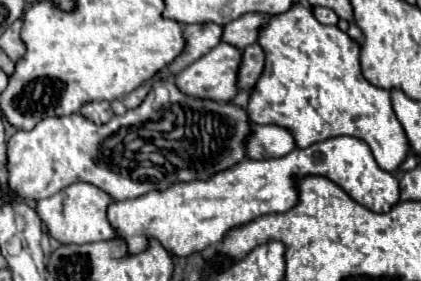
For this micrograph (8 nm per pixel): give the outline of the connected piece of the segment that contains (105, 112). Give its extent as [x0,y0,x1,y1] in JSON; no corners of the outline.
[79,101,113,125]

